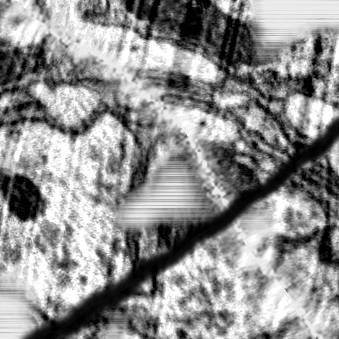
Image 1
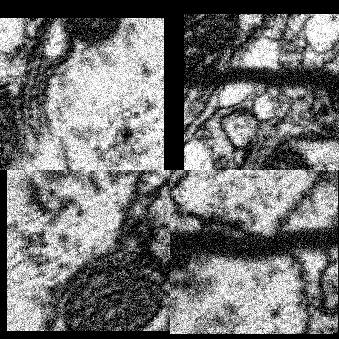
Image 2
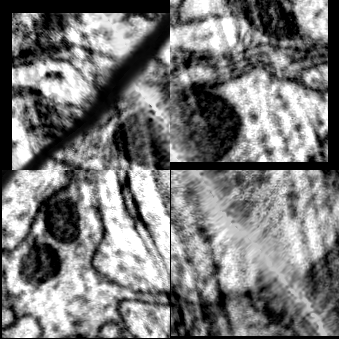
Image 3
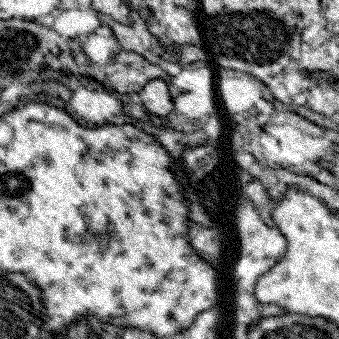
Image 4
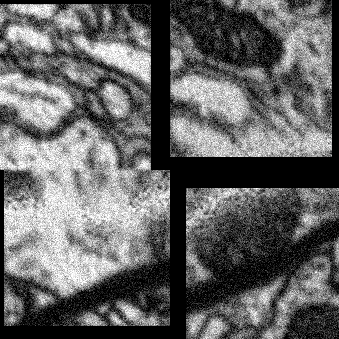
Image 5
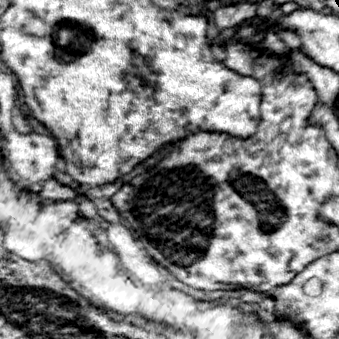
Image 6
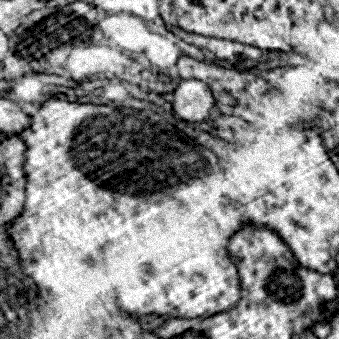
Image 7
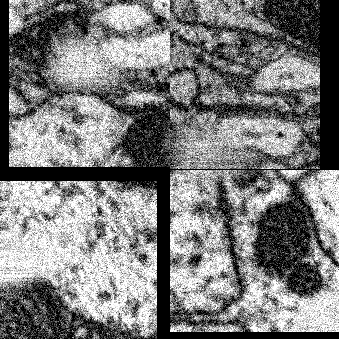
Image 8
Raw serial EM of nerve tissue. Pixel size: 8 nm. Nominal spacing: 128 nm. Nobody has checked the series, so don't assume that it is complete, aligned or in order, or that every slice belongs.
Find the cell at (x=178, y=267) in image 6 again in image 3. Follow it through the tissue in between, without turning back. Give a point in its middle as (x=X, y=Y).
(x=47, y=276)

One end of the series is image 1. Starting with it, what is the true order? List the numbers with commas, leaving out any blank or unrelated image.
1, 5, 6, 4, 2, 8, 3, 7

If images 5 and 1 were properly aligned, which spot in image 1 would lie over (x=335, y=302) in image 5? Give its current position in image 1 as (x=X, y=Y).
(x=325, y=311)

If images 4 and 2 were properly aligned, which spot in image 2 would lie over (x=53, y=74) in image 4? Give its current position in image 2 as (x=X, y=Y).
(x=25, y=85)

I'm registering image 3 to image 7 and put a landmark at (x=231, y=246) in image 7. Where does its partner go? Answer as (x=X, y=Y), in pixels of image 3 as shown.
(x=89, y=227)

